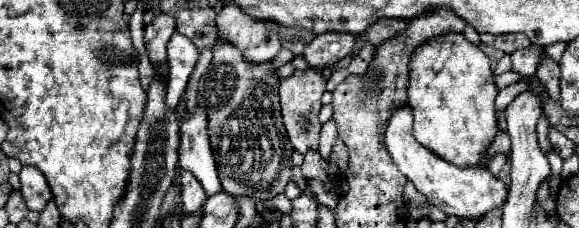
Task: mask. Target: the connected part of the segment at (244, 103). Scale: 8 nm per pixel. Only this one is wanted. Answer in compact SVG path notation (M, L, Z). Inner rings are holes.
M215 43L213 49L213 63L209 71L199 79L197 99L205 107L207 113L207 129L211 139L211 149L215 155L217 171L221 185L231 195L247 195L253 201L267 201L285 191L285 185L291 181L291 153L293 147L285 133L281 111L279 111L279 91L277 81L279 77L273 73L277 67L289 63L293 59L291 51L281 51L269 63L247 63L239 49L231 47L229 43Z

